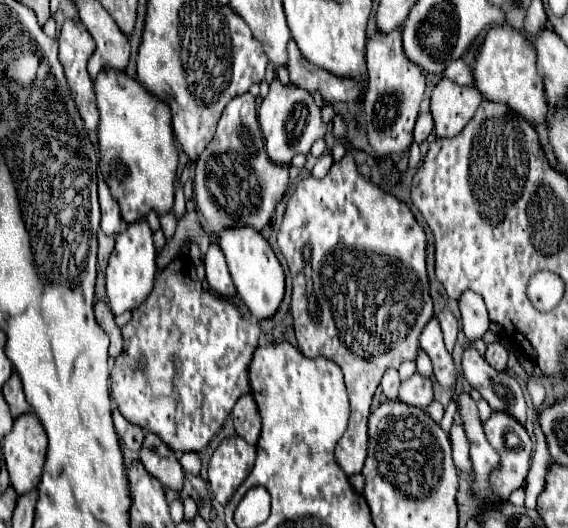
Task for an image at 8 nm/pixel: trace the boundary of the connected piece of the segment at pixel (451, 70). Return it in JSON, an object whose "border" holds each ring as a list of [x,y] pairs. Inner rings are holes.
{"border":[[[456,59],[456,61],[450,61],[446,65],[446,71],[444,75],[458,83],[458,85],[474,85],[474,75],[472,75],[472,69],[462,61],[462,59]]]}

